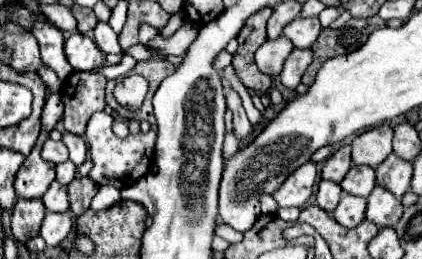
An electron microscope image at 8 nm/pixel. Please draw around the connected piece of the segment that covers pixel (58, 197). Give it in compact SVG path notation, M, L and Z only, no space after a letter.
M54 181L48 187L48 191L44 193L42 203L46 205L46 211L52 211L52 213L64 213L64 211L68 211L70 203L68 203L68 191L66 191L66 187Z

